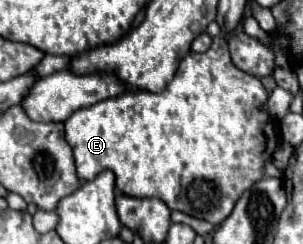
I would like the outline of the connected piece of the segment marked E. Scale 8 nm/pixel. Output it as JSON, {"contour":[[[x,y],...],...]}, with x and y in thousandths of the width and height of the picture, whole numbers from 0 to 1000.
{"contour":[[[713,148],[673,213],[620,213],[554,352],[508,385],[488,369],[409,377],[383,402],[337,410],[310,434],[251,451],[218,500],[218,574],[244,615],[264,738],[304,738],[337,697],[383,713],[383,770],[403,795],[455,811],[528,811],[561,861],[594,861],[706,926],[733,918],[766,869],[805,779],[871,730],[871,672],[911,615],[904,484],[858,451],[884,410],[865,336],[779,279],[752,221],[739,148]]]}

